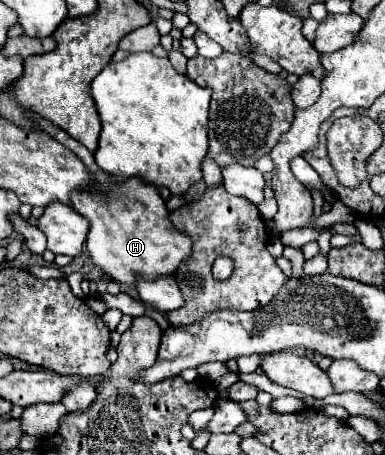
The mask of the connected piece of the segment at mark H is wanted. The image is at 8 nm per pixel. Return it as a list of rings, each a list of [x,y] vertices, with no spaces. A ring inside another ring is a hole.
[[[38,120],[38,126],[46,134],[56,138],[60,144],[70,148],[92,172],[98,172],[96,178],[102,180],[100,194],[72,194],[72,208],[90,222],[86,248],[94,264],[98,264],[112,280],[132,290],[136,288],[138,278],[158,280],[162,276],[174,276],[178,266],[192,254],[192,238],[174,228],[174,224],[168,218],[166,202],[162,200],[158,188],[154,184],[142,182],[142,178],[138,176],[120,184],[112,182],[102,170],[98,170],[94,154],[86,146],[70,138],[64,130],[50,124],[48,120]]]

